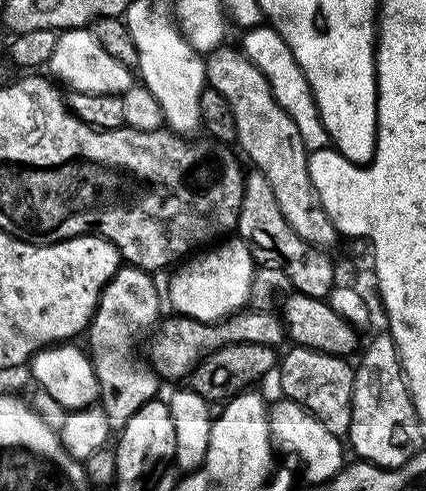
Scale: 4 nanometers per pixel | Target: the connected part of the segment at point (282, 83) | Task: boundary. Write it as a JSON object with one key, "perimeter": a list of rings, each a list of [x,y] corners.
{"perimeter":[[[260,25],[251,28],[244,33],[245,37],[240,43],[241,50],[253,63],[265,74],[270,82],[272,93],[279,106],[291,116],[300,135],[299,142],[306,145],[309,150],[325,148],[330,141],[327,128],[317,111],[315,97],[309,87],[301,68],[298,67],[289,45],[285,43],[280,35],[269,25]]]}

